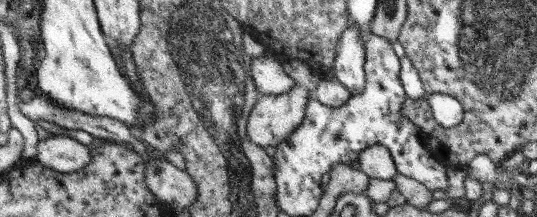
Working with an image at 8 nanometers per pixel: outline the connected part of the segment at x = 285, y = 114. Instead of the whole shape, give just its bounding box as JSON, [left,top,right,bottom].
[248,59,321,147]

